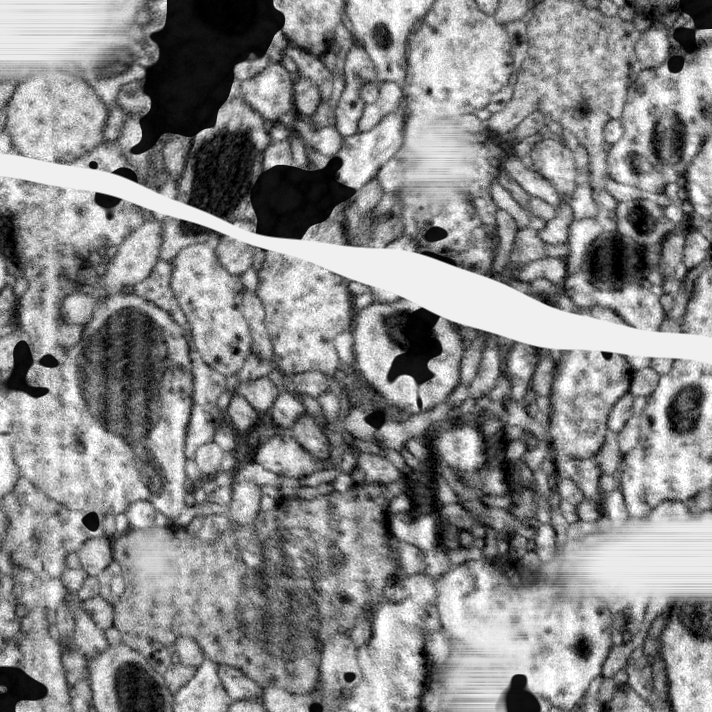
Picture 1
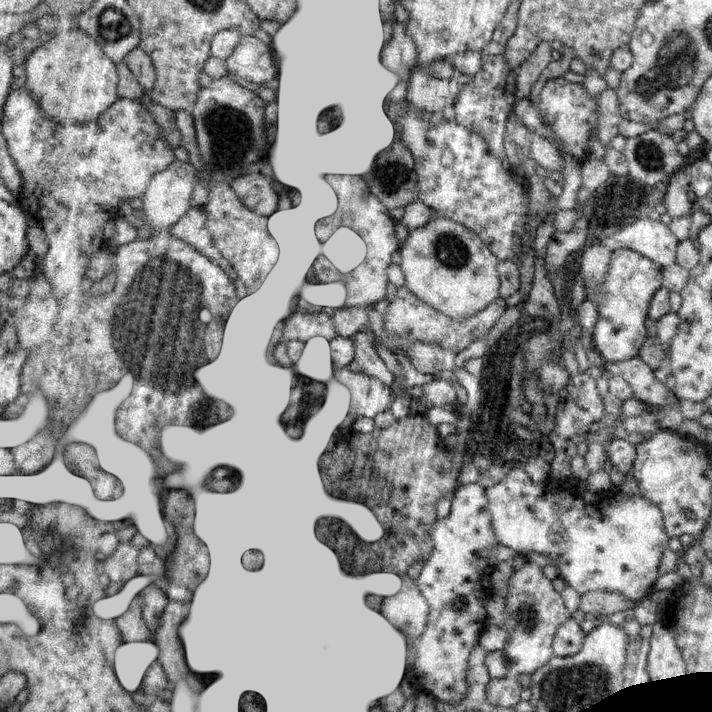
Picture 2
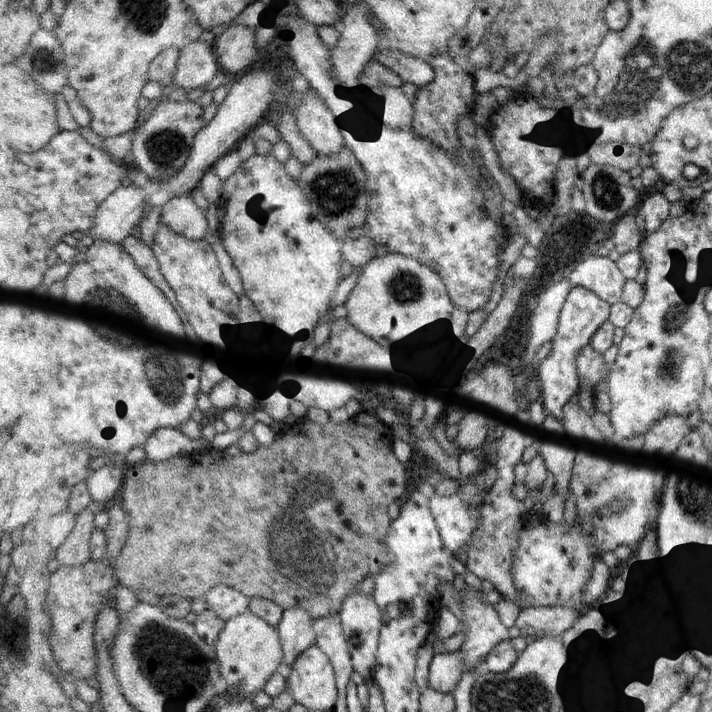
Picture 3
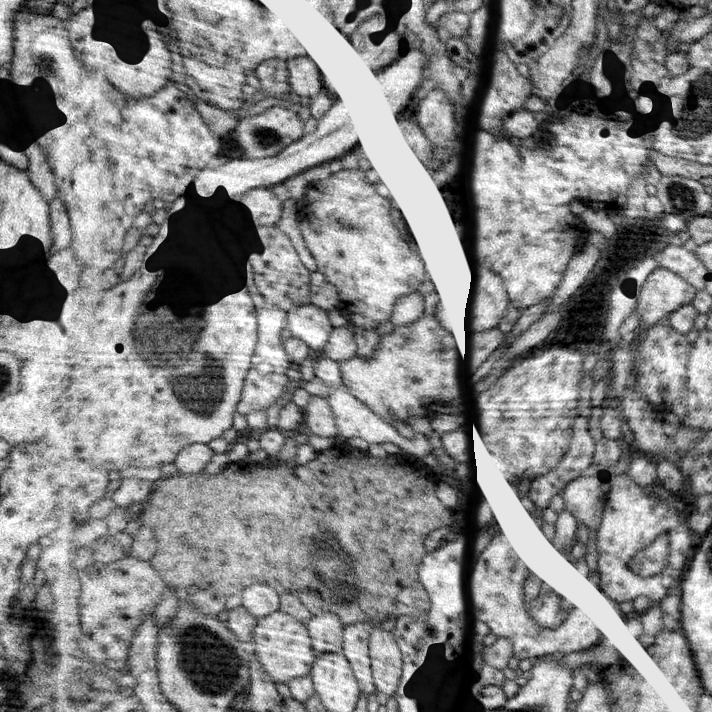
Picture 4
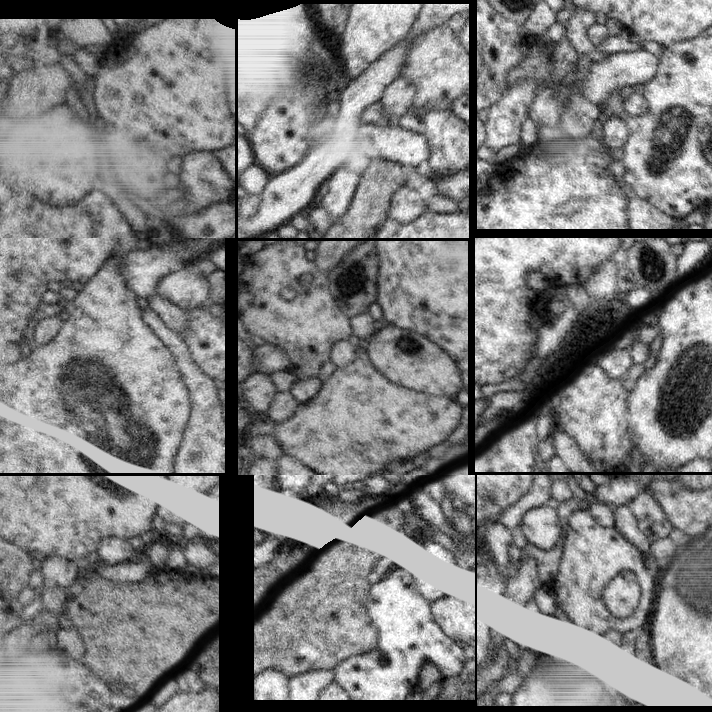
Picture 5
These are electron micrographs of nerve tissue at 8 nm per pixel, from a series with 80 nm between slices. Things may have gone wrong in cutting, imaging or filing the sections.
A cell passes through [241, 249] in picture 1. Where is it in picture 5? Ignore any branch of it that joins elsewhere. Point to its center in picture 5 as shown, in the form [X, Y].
[185, 288]

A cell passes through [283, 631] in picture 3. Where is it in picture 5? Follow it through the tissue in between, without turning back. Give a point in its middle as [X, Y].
[271, 689]

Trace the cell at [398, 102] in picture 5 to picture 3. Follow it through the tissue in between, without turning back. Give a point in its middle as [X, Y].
[359, 41]

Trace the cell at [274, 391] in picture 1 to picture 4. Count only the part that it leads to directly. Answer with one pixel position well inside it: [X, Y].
[312, 326]

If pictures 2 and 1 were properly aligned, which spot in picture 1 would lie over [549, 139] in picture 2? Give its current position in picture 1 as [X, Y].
[539, 193]

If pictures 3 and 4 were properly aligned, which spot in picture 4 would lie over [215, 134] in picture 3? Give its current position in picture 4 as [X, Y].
[310, 145]

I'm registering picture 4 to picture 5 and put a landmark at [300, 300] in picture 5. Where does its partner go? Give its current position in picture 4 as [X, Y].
[360, 234]

